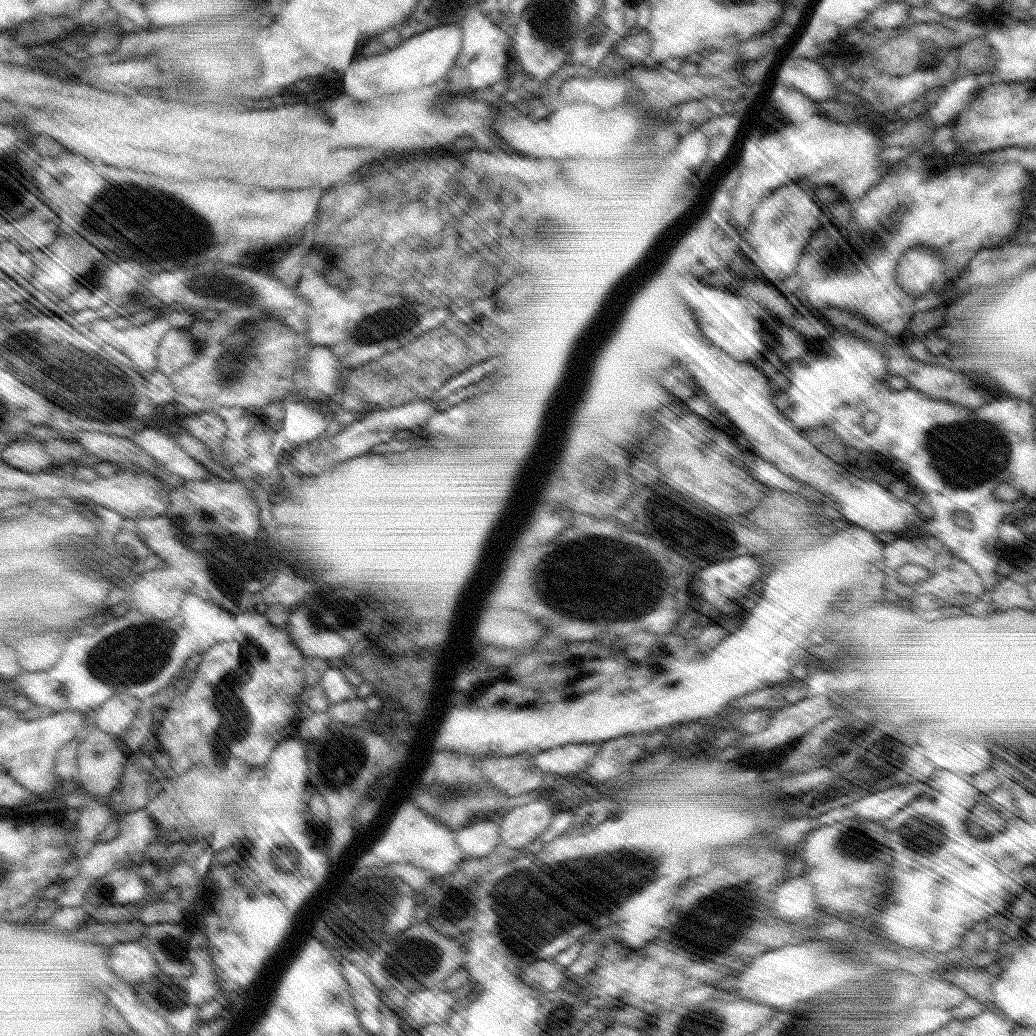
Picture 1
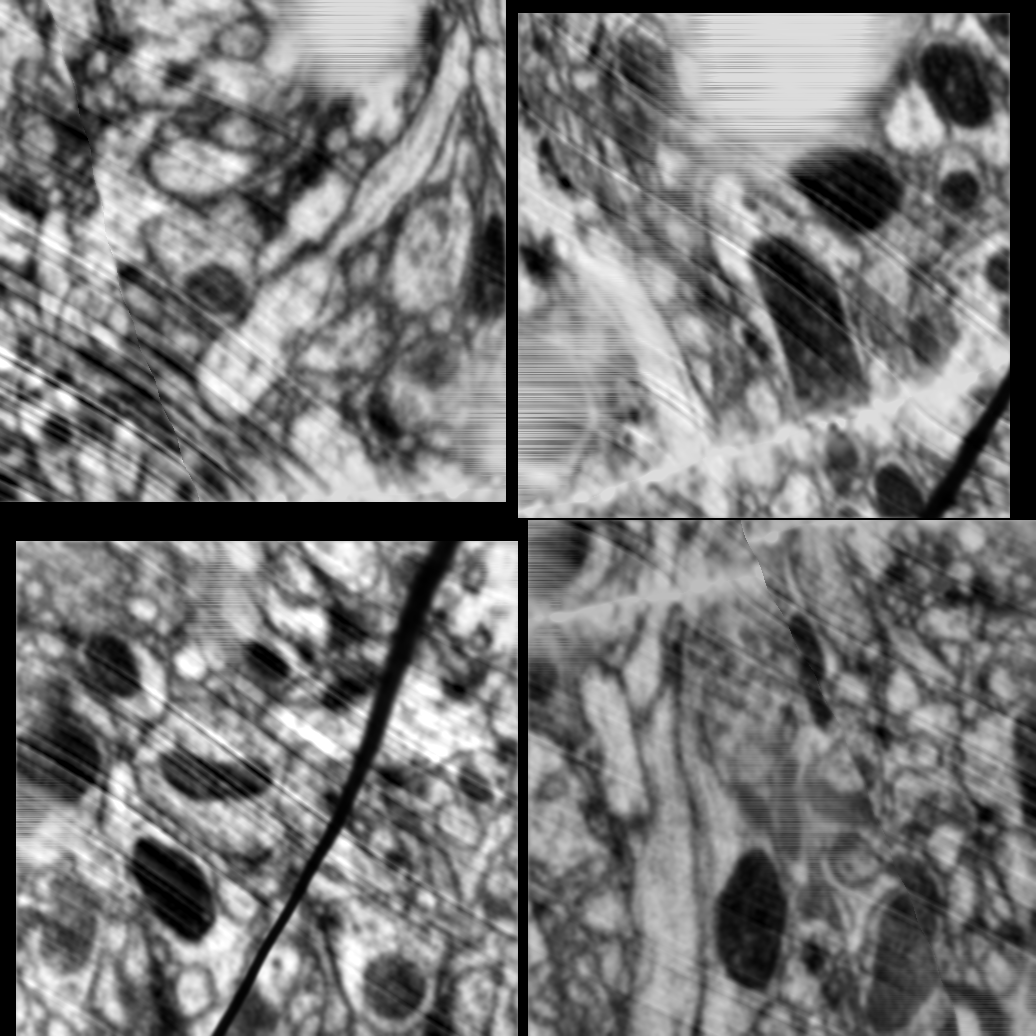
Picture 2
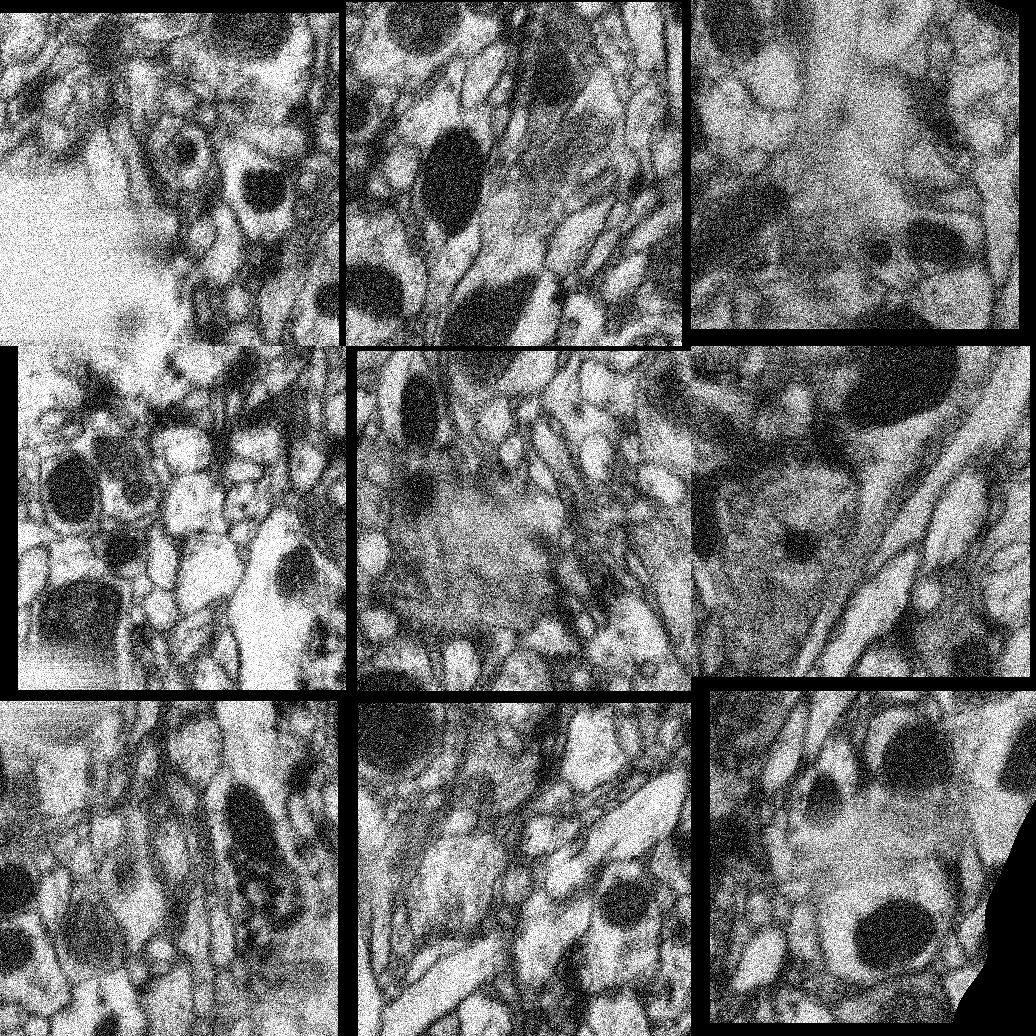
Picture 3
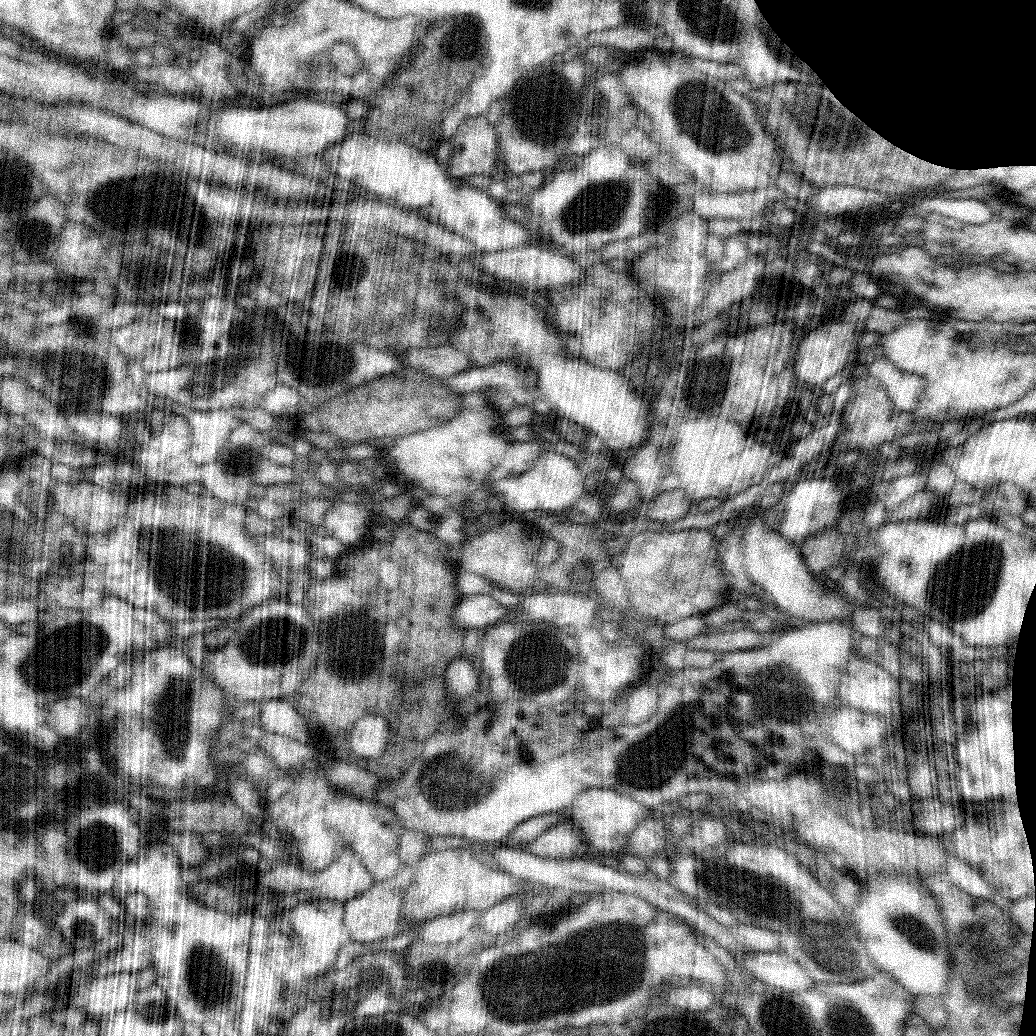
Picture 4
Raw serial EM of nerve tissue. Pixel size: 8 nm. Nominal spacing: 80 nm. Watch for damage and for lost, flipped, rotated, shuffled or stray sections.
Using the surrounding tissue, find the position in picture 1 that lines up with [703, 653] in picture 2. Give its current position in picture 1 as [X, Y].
[439, 178]

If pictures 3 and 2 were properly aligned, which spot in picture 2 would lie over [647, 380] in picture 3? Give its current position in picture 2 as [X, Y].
[880, 780]

